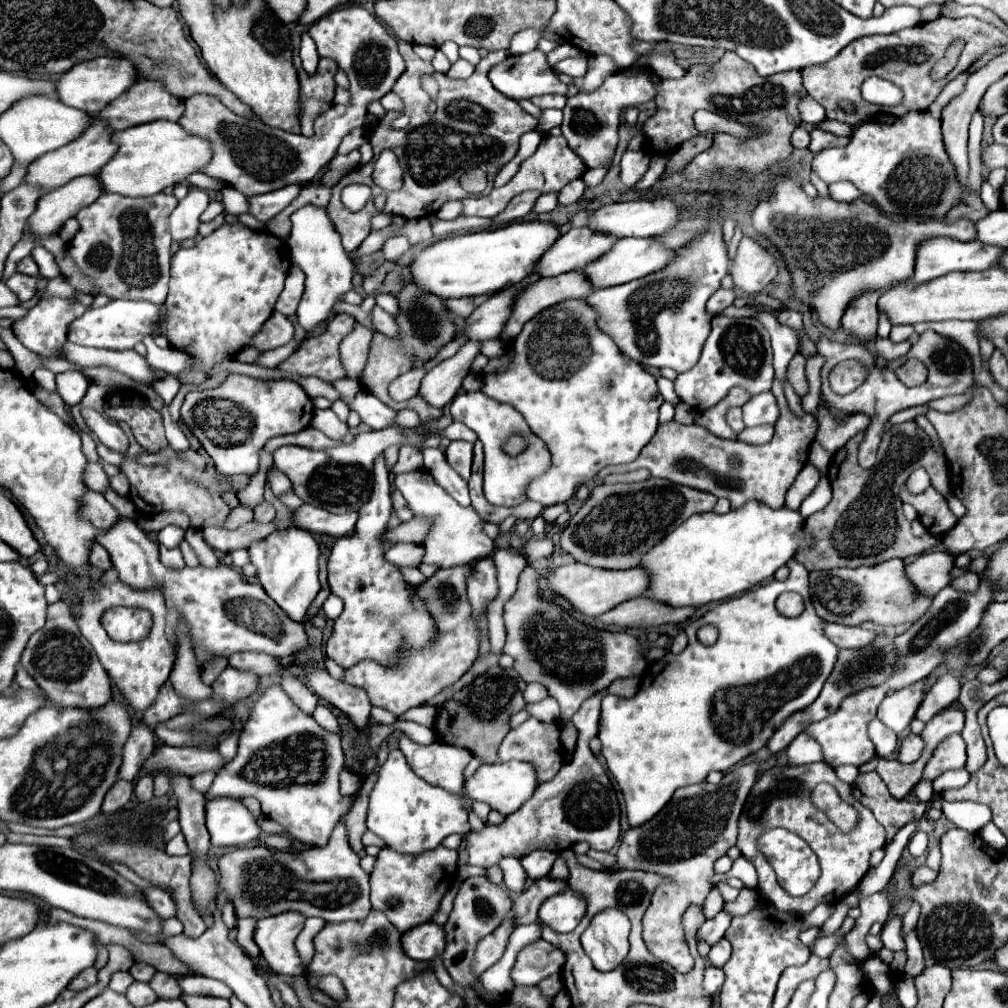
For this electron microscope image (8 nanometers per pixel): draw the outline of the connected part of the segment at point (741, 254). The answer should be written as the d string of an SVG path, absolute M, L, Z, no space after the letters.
M742 237L730 265L734 287L746 295L756 295L776 277L776 273L778 267L774 257L750 237Z

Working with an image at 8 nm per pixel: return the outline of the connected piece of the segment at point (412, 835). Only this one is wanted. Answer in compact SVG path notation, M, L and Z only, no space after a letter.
M390 751L386 763L378 771L374 789L368 801L368 829L382 837L390 849L398 853L418 855L428 849L436 849L444 837L452 833L468 833L468 813L462 809L460 797L428 785L424 779L416 777L408 767L400 751Z

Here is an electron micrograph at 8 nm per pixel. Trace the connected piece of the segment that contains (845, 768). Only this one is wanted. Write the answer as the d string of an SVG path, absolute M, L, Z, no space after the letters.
M840 765L840 767L834 767L834 771L838 773L838 779L842 779L846 783L852 783L856 779L858 767L854 767L854 765Z

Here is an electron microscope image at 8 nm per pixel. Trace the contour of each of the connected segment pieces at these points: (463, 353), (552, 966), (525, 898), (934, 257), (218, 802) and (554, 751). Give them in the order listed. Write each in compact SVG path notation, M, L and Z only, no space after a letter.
M468 341L464 343L458 353L440 365L432 367L418 389L418 397L422 397L426 403L432 407L444 407L446 403L452 401L452 397L458 393L462 379L470 371L472 359L480 353L480 343L478 341Z
M540 939L518 953L516 967L512 969L512 979L516 985L538 985L542 979L560 973L564 963L564 951Z
M542 877L538 881L534 881L520 897L514 899L512 905L512 917L516 923L526 925L526 923L534 923L538 919L538 909L540 905L556 895L568 889L568 879L552 879L552 877Z
M928 237L918 245L916 265L914 265L914 281L932 281L944 273L952 271L984 271L1000 261L1004 249L996 249L992 245L984 245L980 241L958 241L950 237Z
M208 799L206 827L214 847L244 847L260 835L256 819L238 799Z
M530 717L528 721L524 721L518 727L508 731L508 735L504 737L504 741L502 741L500 749L498 749L498 757L500 757L500 761L518 759L518 761L526 761L526 763L534 765L538 783L546 783L560 771L560 767L564 763L560 745L562 743L560 743L560 727L558 727L558 723L544 723L544 721L538 721L538 719Z

